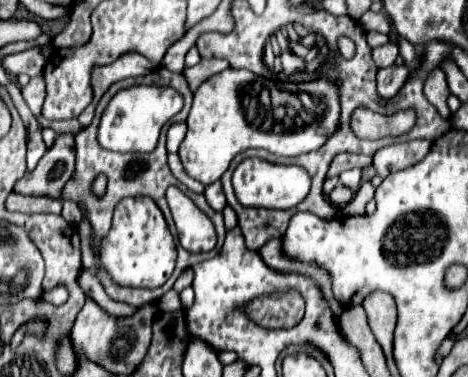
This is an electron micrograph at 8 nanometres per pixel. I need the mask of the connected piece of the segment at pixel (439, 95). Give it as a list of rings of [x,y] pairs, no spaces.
[[[436,68],[434,72],[430,72],[430,76],[426,78],[426,84],[424,84],[424,96],[428,98],[428,102],[432,102],[440,116],[442,118],[450,118],[450,108],[446,104],[448,96],[450,96],[450,90],[448,90],[448,82],[446,82],[446,74],[442,68]]]

